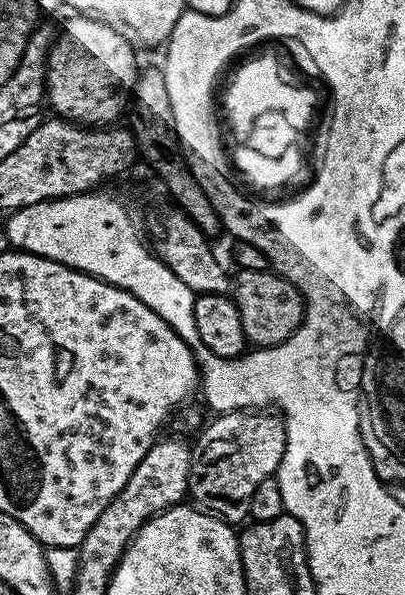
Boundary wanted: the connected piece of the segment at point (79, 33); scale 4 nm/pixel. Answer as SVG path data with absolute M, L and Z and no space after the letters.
M69 16L65 27L60 27L55 41L49 47L49 57L45 67L45 92L48 105L53 105L52 113L70 122L90 128L105 128L121 113L126 113L131 102L133 85L137 83L139 65L134 43L125 37L117 27L92 16Z

